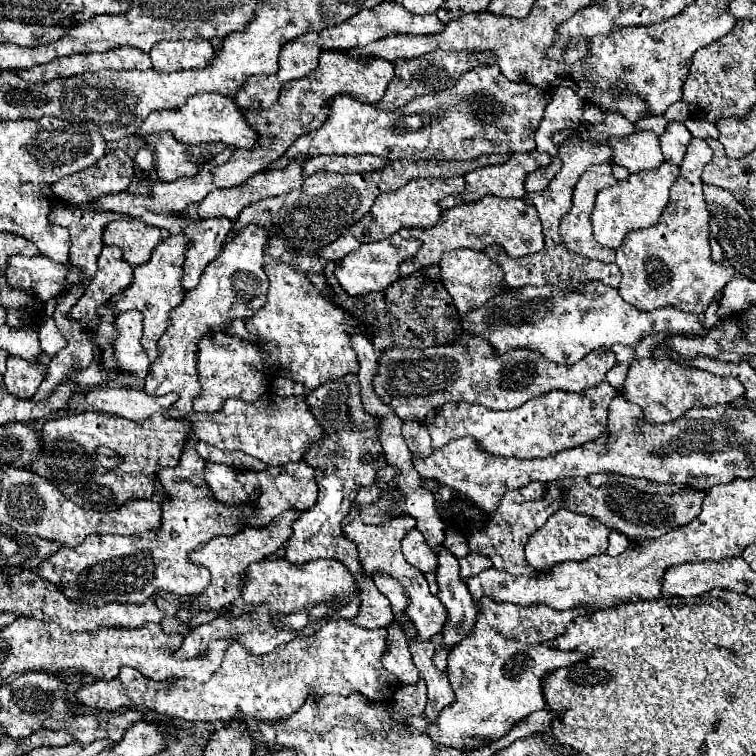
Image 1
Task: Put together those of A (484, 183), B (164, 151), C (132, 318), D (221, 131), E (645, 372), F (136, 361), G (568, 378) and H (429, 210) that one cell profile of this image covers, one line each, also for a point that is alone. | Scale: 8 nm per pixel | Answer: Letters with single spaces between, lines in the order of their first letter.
A
B
C F
D
E
G
H

